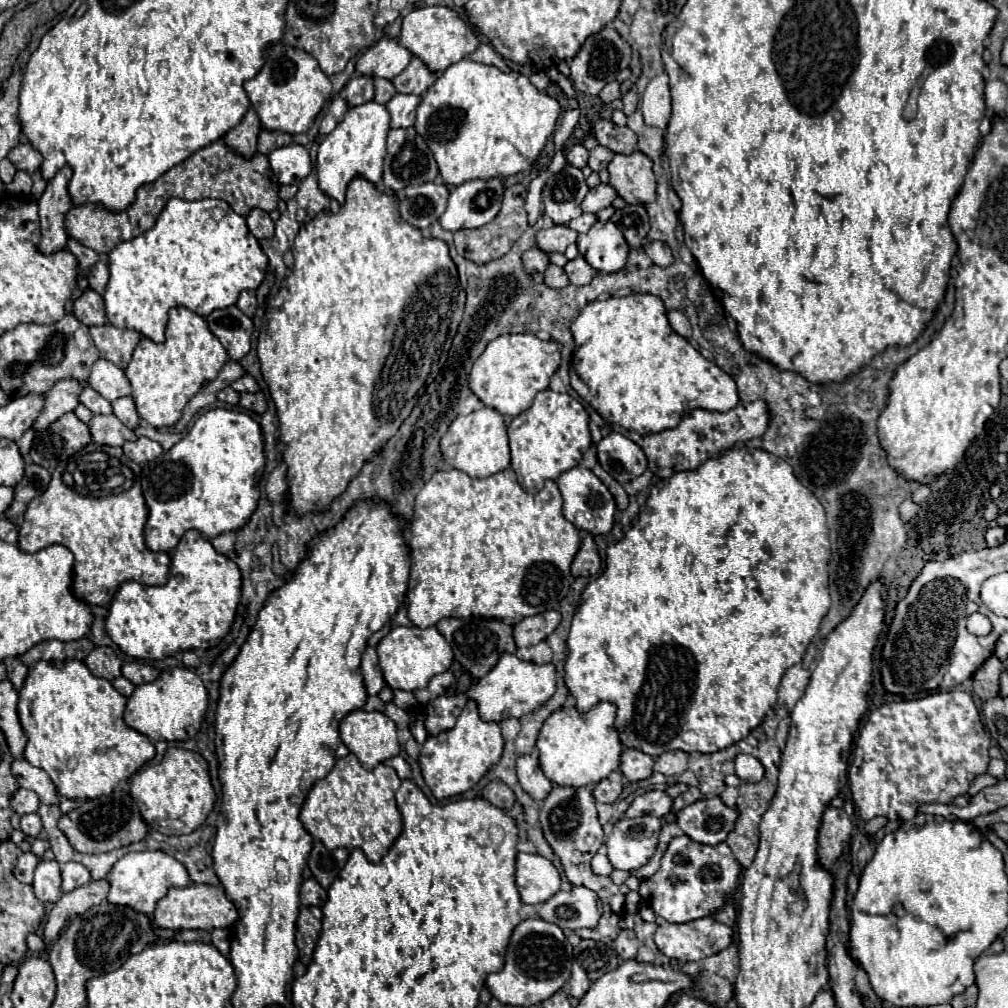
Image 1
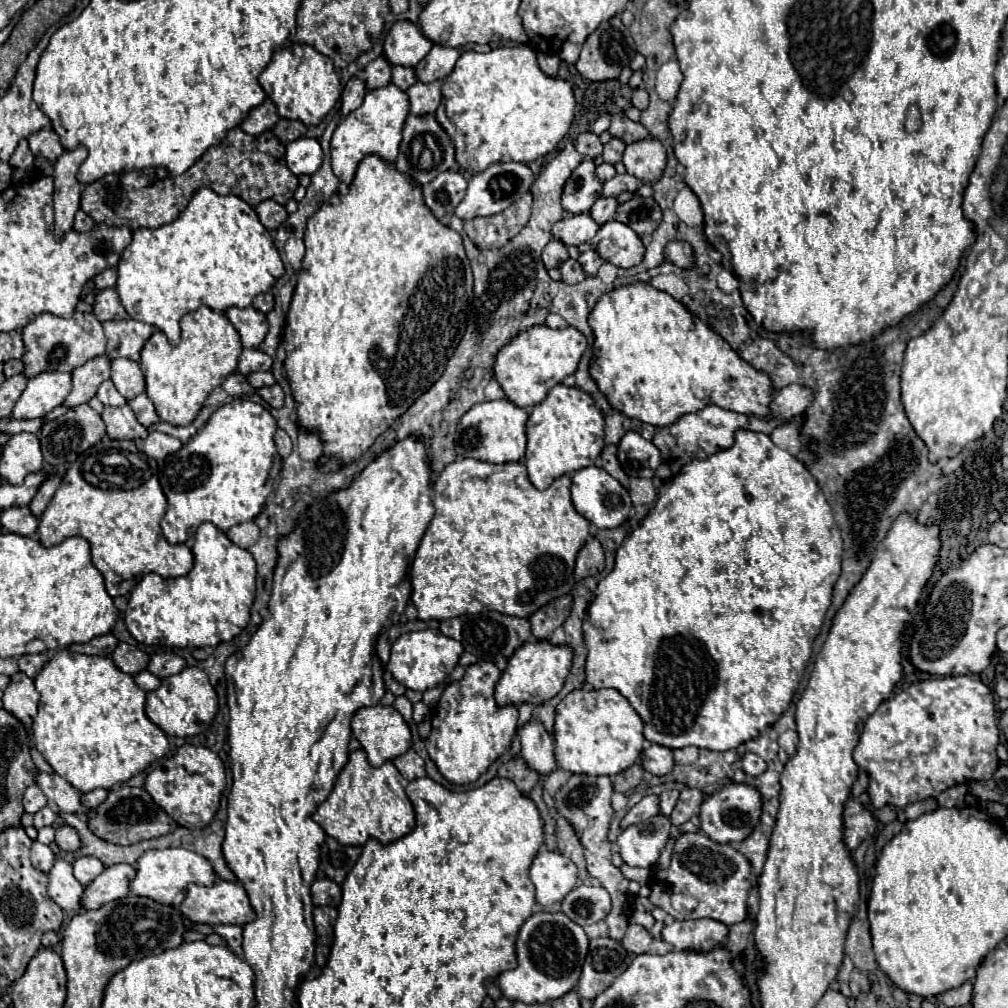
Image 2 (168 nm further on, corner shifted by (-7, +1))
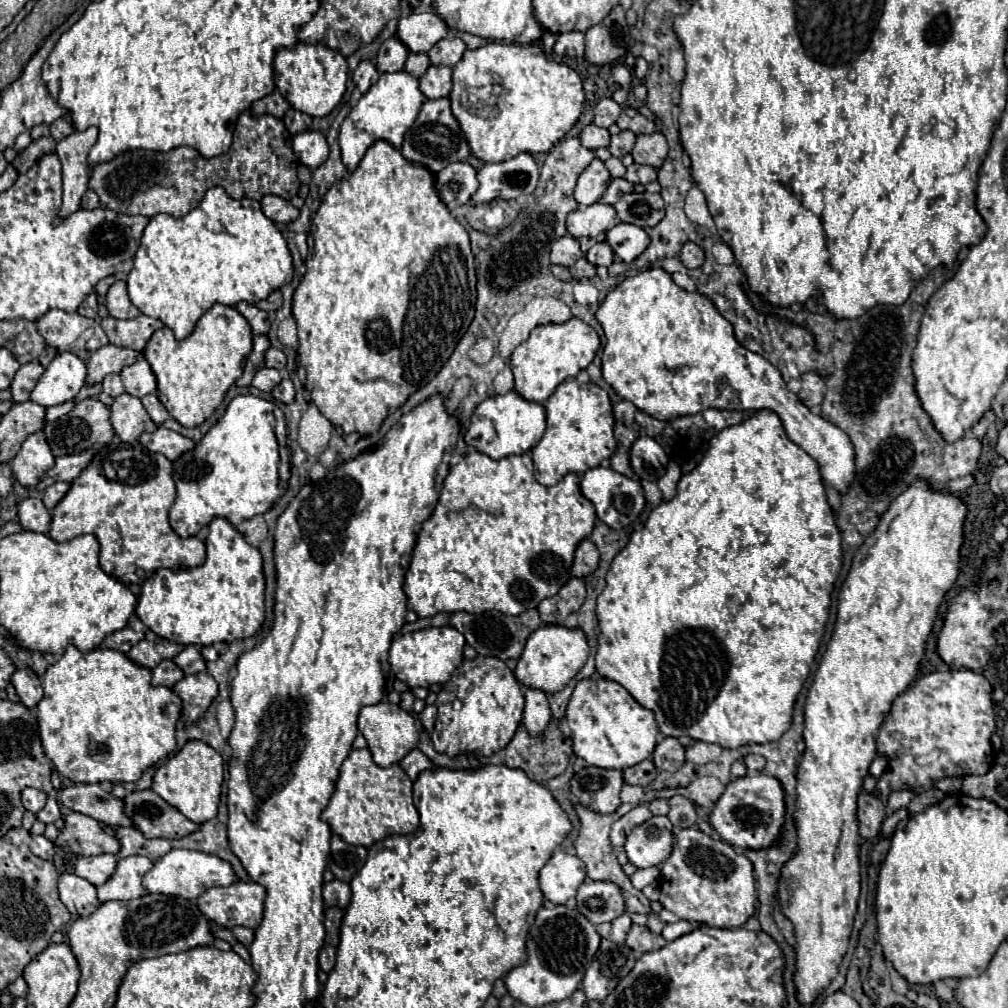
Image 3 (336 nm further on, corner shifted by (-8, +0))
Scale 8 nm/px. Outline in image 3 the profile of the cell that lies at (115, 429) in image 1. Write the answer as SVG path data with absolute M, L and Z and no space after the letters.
M129 393L119 395L111 405L111 425L123 443L133 443L141 433L153 433L157 425L149 419L141 401Z

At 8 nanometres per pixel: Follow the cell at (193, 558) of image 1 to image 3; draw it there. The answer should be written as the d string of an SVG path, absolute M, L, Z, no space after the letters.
M221 517L209 523L209 535L205 539L205 545L207 545L207 561L201 567L191 567L181 571L171 571L171 569L155 571L143 583L135 607L135 613L145 627L149 627L155 635L179 645L205 647L219 641L229 643L233 639L245 639L251 637L265 619L265 605L263 605L265 579L263 579L261 553L255 547L251 547L229 521Z

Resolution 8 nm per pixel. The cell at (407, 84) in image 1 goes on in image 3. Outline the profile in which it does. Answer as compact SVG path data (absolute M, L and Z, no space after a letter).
M459 37L453 39L441 39L439 43L435 43L435 47L427 53L431 65L437 67L453 67L465 53L465 43Z

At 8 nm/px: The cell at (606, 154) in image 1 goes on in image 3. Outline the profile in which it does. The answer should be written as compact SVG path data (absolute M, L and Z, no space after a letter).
M621 131L619 135L613 135L611 137L611 143L609 143L609 151L613 157L625 157L631 149L633 149L633 143L635 143L635 133L631 131Z

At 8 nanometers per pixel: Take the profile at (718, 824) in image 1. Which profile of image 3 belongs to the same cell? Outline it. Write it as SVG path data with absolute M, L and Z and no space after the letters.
M745 775L727 785L725 793L715 803L709 815L709 823L725 843L739 845L743 849L747 847L761 849L761 847L769 847L779 837L783 815L785 815L785 803L783 803L783 789L779 781L767 775L755 775L755 777Z

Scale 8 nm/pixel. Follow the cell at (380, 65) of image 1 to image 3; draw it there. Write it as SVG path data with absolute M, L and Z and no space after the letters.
M421 13L401 17L397 25L397 37L407 43L411 53L427 53L439 39L445 39L447 27L435 13Z

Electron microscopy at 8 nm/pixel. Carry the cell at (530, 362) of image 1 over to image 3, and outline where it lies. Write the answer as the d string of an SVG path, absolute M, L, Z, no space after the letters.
M569 319L561 325L539 325L531 331L529 339L523 341L511 355L511 371L515 375L515 391L535 403L543 403L551 397L555 387L567 379L573 379L585 369L599 349L599 335L593 327L579 319Z

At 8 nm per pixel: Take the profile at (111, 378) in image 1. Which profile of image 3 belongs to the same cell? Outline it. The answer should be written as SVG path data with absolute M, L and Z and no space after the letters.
M143 355L133 365L127 365L121 371L121 381L123 381L125 391L133 397L139 397L139 399L149 393L155 393L155 389L157 389L155 375Z

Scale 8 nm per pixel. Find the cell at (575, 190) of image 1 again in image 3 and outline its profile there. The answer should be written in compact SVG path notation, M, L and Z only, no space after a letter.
M593 159L591 165L577 179L577 185L575 185L575 191L573 191L575 201L579 205L597 203L603 197L607 183L611 183L609 171L605 169L605 165L599 159Z

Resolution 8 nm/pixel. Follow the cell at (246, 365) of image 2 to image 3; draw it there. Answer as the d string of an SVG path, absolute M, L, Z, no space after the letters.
M269 347L269 349L265 351L265 365L267 365L267 367L275 367L277 371L285 369L285 353L283 353L281 349Z

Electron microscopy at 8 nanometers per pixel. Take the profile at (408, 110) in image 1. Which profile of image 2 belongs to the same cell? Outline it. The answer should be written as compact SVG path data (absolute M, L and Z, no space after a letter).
M442 80L424 84L424 82L416 82L414 86L410 86L406 92L410 96L410 112L412 114L426 114L426 112L434 112L442 100L440 94L442 88Z

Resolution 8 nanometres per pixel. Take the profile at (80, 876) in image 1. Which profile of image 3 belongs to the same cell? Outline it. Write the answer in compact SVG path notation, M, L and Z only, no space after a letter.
M109 853L95 857L79 857L75 861L75 873L97 887L115 873L115 865L117 865L117 857Z

